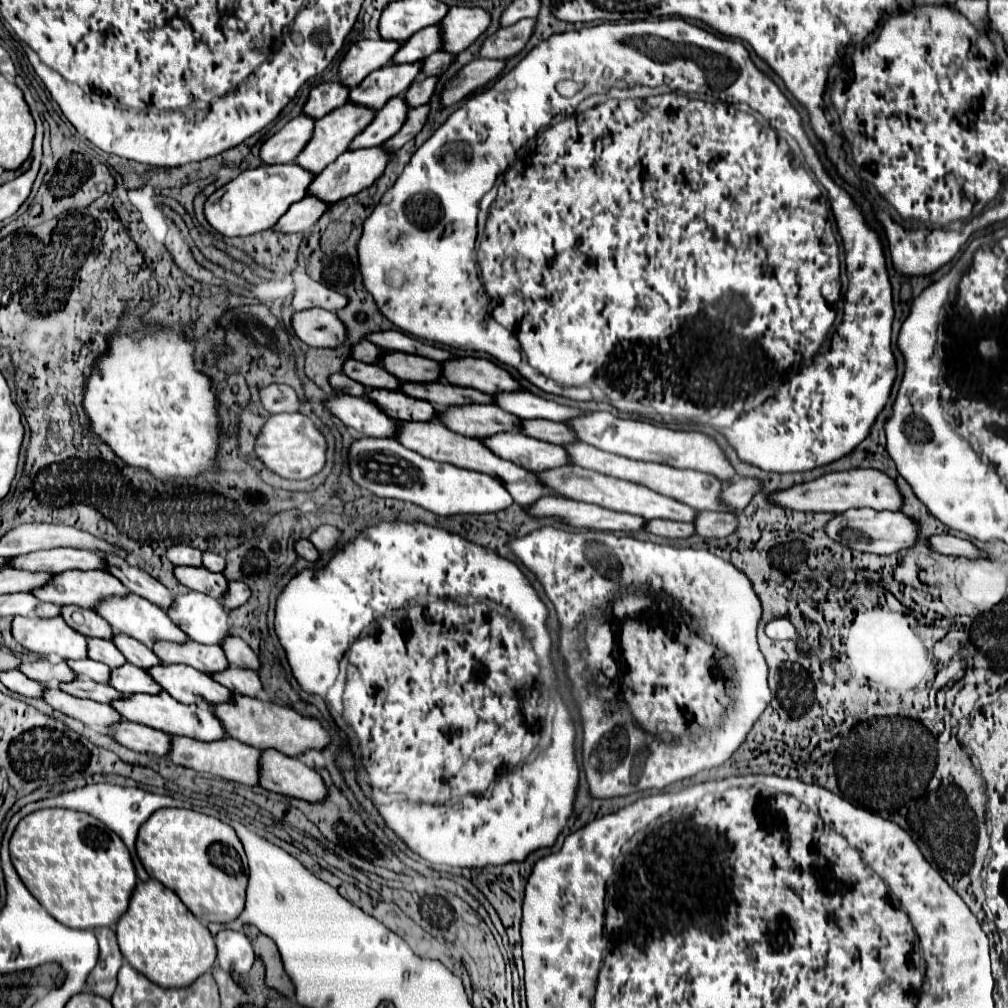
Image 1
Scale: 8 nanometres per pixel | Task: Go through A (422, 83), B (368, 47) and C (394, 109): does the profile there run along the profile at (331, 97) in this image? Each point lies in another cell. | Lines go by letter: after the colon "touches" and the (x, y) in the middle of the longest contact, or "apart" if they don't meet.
A: apart
B: touches (343, 83)
C: apart

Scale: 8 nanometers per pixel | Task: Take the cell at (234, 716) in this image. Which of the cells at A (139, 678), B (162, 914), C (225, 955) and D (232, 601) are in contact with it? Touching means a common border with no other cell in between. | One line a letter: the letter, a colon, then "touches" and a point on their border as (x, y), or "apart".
A: apart
B: apart
C: apart
D: apart

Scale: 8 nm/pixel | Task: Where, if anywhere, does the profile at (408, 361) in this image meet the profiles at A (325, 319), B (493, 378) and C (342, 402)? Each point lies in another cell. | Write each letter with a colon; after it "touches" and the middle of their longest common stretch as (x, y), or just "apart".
A: apart
B: touches (442, 371)
C: apart

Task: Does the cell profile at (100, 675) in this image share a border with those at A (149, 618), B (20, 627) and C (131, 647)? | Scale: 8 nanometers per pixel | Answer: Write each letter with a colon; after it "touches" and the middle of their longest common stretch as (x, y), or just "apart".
A: apart
B: touches (76, 659)
C: apart

